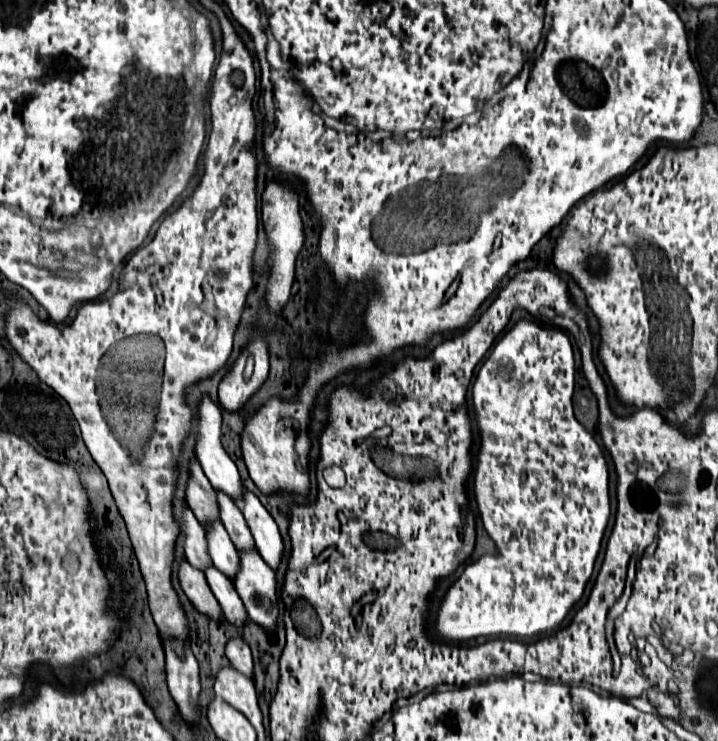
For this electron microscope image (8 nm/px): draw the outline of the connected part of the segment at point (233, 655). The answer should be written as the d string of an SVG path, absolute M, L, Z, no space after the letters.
M235 635L227 641L227 649L225 649L227 659L231 661L231 665L235 669L239 669L241 673L245 673L247 677L253 675L253 659L251 659L251 649L247 645L247 641L243 641L243 637Z

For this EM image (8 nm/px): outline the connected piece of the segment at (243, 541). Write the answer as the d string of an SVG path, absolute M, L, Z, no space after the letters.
M215 489L215 493L217 493L221 521L223 521L225 529L227 529L227 533L231 535L231 541L235 543L235 547L237 549L245 549L245 547L247 549L253 549L255 547L253 545L253 537L251 537L249 527L245 525L245 519L241 515L239 507L235 505L235 501L227 493L223 493L219 489Z

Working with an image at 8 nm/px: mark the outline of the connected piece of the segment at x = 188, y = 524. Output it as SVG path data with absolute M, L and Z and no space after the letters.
M183 503L181 529L185 535L185 557L193 563L193 567L205 569L211 563L211 557L205 547L205 529L197 521L197 517L191 513L187 503Z

